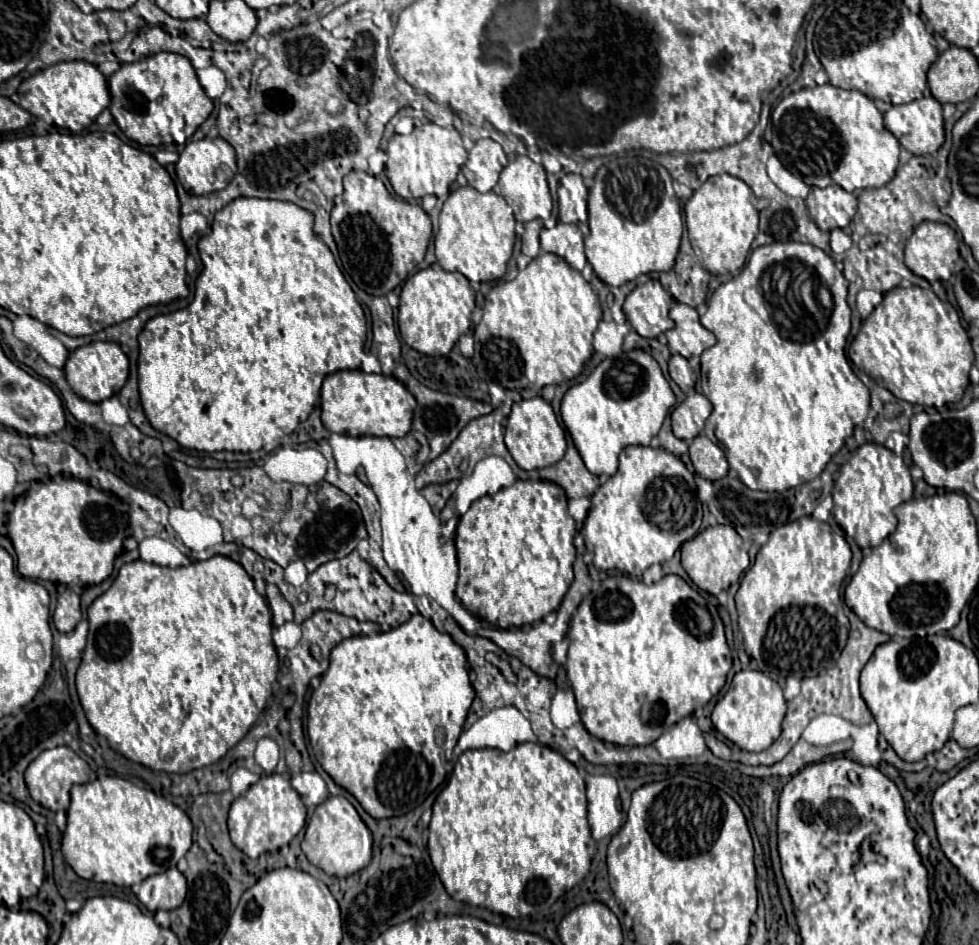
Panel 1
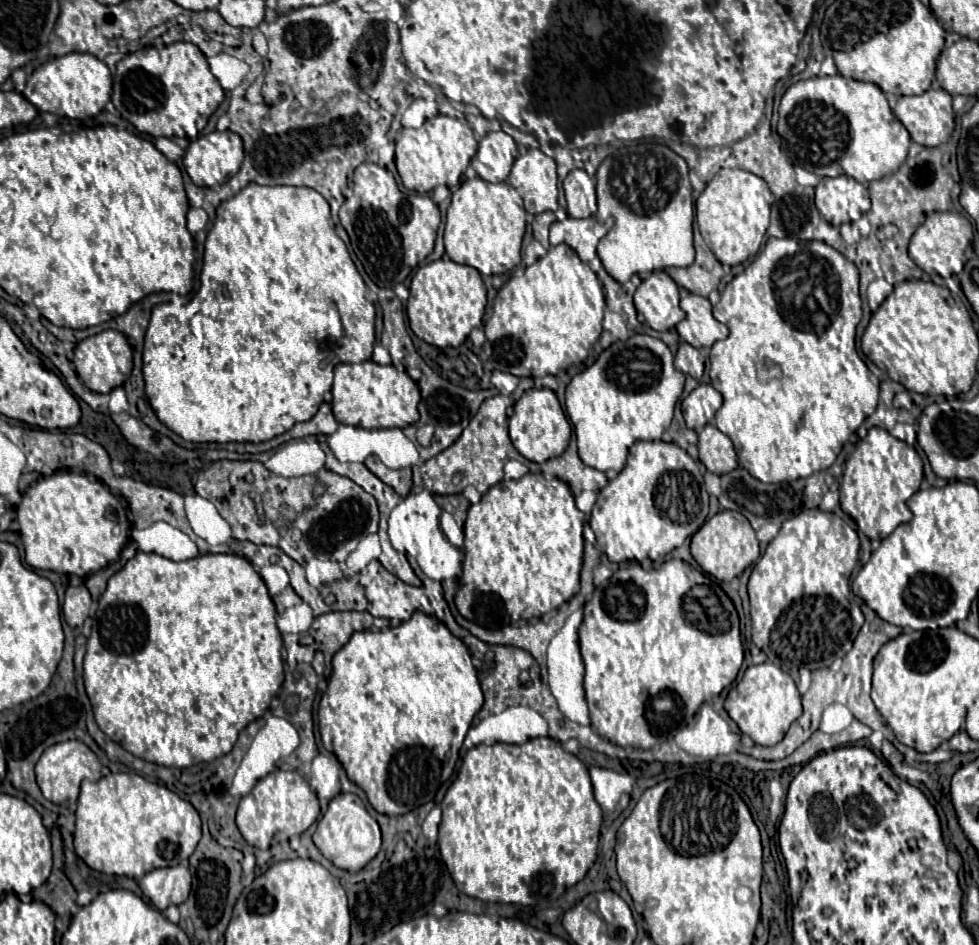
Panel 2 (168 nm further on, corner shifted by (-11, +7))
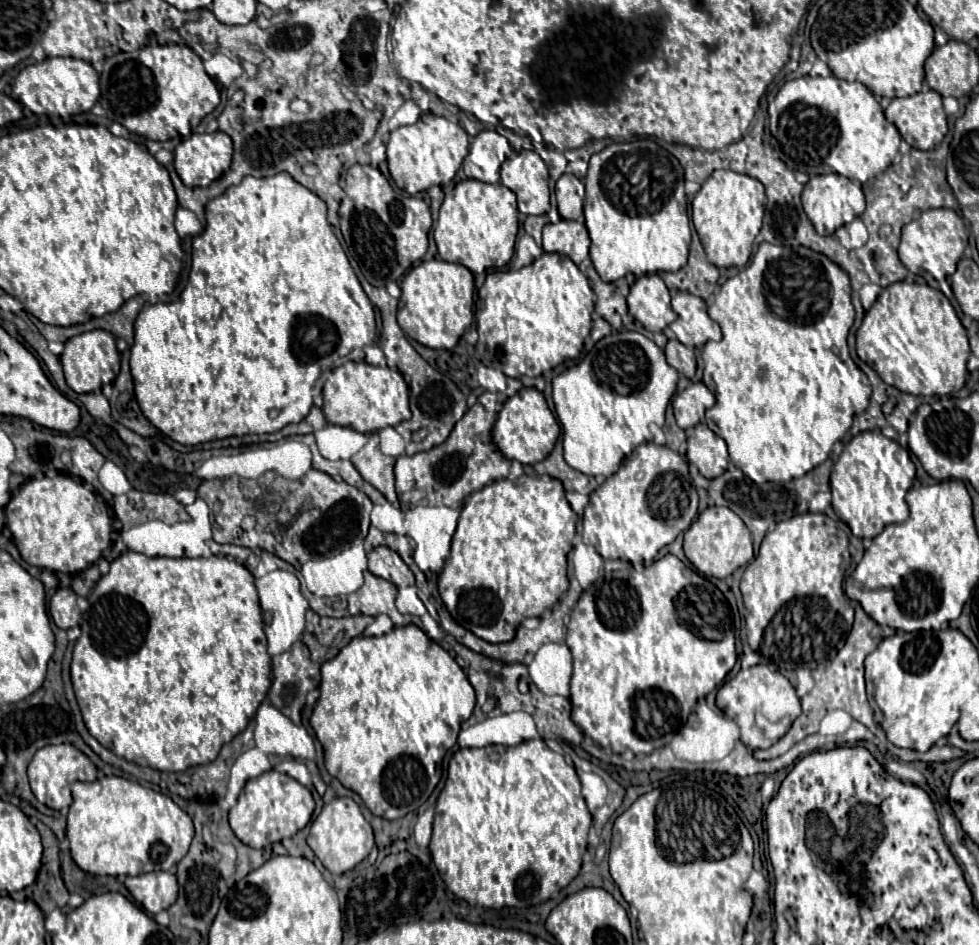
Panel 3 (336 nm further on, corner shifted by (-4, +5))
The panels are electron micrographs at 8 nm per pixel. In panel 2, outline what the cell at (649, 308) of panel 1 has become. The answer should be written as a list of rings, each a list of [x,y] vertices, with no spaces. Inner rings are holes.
[[[652,272],[636,288],[634,304],[644,322],[654,330],[670,330],[682,318],[684,312],[678,306],[678,286],[666,272]]]

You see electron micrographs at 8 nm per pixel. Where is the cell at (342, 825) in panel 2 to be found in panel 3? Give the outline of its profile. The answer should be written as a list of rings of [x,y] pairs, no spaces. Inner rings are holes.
[[[333,798],[321,810],[321,814],[311,824],[311,836],[317,842],[317,858],[331,874],[343,874],[353,870],[361,860],[365,860],[373,848],[371,824],[363,818],[359,806],[351,798]]]

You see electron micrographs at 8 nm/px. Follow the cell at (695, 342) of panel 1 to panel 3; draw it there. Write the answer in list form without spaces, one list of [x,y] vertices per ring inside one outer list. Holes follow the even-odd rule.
[[[675,291],[671,307],[677,312],[677,320],[670,324],[676,338],[687,348],[699,348],[709,340],[721,340],[721,328],[707,316],[707,306],[701,298],[685,291]]]

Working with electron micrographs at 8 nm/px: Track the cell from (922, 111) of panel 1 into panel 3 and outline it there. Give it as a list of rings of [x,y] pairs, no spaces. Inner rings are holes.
[[[935,90],[919,92],[907,98],[893,98],[885,110],[885,118],[897,126],[903,140],[919,150],[931,150],[943,140],[948,132],[947,118],[943,109],[943,97]]]

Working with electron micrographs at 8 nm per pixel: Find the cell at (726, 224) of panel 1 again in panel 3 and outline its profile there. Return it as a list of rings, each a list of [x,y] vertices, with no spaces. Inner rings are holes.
[[[715,170],[701,186],[701,190],[695,194],[695,198],[691,199],[691,220],[695,224],[695,230],[699,234],[699,240],[705,248],[705,254],[709,258],[711,264],[715,264],[717,268],[729,268],[729,266],[737,266],[743,268],[749,262],[751,256],[751,248],[753,248],[753,240],[761,230],[763,217],[765,214],[765,188],[759,180],[745,176],[745,174],[737,174],[733,170]]]

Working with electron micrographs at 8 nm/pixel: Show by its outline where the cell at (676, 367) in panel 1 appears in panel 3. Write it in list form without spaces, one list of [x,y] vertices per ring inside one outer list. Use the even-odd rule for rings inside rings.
[[[669,340],[665,346],[667,362],[683,376],[693,378],[695,376],[695,352],[687,346],[683,346],[679,340]]]

